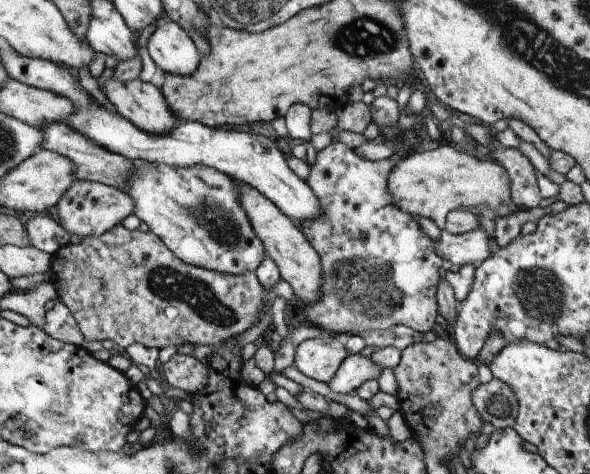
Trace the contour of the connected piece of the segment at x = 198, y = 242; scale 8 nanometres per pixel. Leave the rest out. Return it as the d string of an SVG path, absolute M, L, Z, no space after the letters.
M131 160L131 171L123 186L133 201L133 214L146 223L153 234L182 262L230 275L255 272L265 254L262 242L255 236L246 212L241 206L241 188L236 179L211 167L195 165L187 168Z

